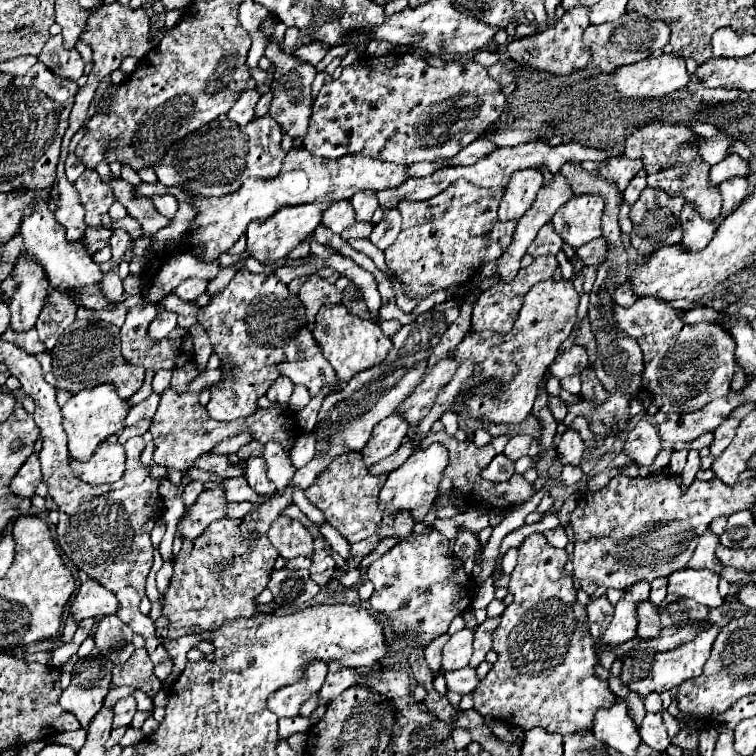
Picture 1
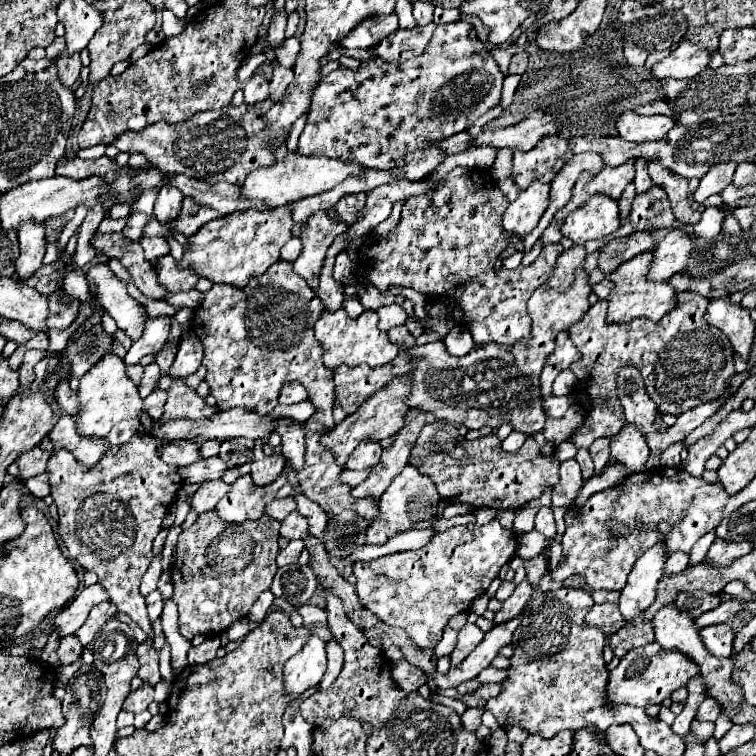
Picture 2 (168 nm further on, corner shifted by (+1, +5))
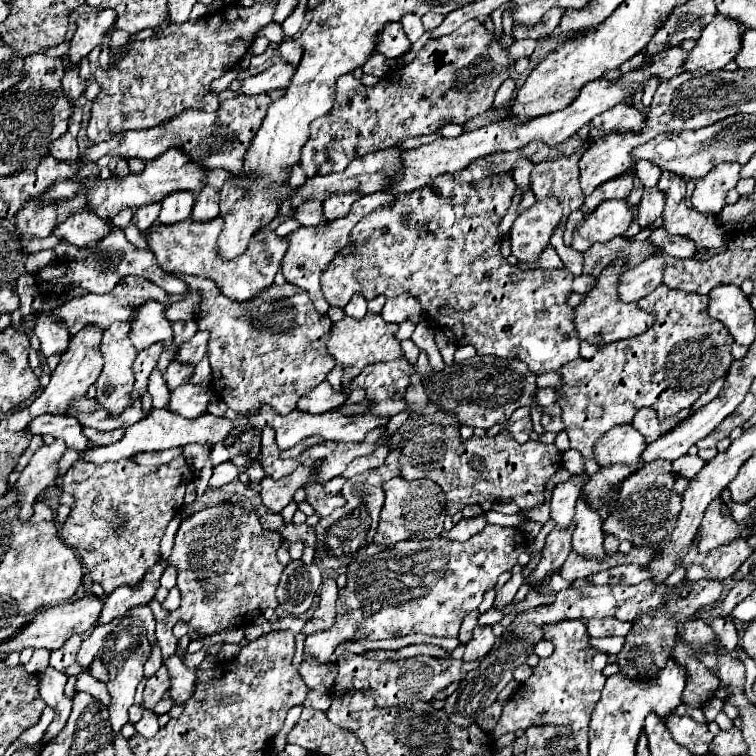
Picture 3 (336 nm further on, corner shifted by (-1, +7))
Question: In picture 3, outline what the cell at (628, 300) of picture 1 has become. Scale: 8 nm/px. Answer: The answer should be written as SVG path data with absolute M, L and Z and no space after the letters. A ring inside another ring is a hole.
M577 276L573 282L573 292L581 292L587 294L597 286L597 280L593 276Z

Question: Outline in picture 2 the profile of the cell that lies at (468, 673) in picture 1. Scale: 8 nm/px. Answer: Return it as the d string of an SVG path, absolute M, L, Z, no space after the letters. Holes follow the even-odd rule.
M487 668L477 676L477 680L483 682L483 684L487 684L487 682L503 682L507 678L509 678L509 672L507 670L497 670L497 668Z

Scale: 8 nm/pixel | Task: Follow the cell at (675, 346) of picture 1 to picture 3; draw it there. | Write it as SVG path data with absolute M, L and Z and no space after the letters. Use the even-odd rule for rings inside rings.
M665 284L655 288L649 296L639 300L641 308L655 312L657 320L655 324L641 336L633 336L629 340L617 340L609 344L591 344L581 340L581 356L565 368L561 368L563 384L557 388L561 392L559 406L563 410L563 424L565 432L569 434L571 448L579 450L585 458L585 474L595 476L601 466L595 462L595 442L613 426L627 424L633 420L633 414L637 408L651 406L657 410L659 420L675 416L679 410L691 408L691 404L699 398L697 392L705 392L717 378L725 376L733 356L731 356L731 344L735 342L733 336L727 332L727 328L709 316L707 312L707 296L697 296L681 290L671 290Z

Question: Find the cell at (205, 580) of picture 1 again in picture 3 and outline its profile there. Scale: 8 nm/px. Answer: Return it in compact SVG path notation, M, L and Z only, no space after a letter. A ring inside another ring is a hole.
M217 504L187 516L177 530L173 554L169 556L169 562L177 566L177 588L181 592L181 606L175 612L179 620L187 622L189 628L199 636L209 636L229 626L245 626L253 618L261 616L267 608L275 608L275 586L283 572L283 564L275 556L279 546L281 534L277 530L271 532L261 528L257 514L247 514L233 504Z

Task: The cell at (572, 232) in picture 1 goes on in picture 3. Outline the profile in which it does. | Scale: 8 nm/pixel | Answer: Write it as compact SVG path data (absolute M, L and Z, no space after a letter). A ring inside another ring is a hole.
M605 200L577 224L571 246L577 252L585 252L589 244L609 242L611 238L621 236L631 220L633 212L625 200Z

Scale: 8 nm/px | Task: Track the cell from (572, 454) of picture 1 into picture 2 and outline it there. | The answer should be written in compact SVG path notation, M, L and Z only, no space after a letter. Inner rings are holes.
M575 460L561 462L559 468L559 484L553 490L553 506L571 510L571 514L577 514L575 498L579 496L583 488L583 478L581 478L581 468Z

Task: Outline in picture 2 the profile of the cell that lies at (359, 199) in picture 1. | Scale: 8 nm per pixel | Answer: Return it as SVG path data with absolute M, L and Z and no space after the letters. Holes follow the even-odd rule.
M359 192L359 194L349 194L349 196L343 196L337 204L335 204L335 214L341 222L345 222L347 226L355 222L361 206L365 202L365 194Z

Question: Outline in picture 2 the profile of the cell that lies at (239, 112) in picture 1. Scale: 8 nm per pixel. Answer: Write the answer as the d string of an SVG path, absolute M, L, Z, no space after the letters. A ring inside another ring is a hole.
M255 74L249 82L245 82L243 92L245 92L247 104L257 104L261 100L267 100L269 98L269 78Z

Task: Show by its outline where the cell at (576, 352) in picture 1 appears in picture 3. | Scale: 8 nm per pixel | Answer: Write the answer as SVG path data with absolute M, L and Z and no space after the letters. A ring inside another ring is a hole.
M571 136L569 140L565 140L565 144L549 148L547 144L533 140L525 148L521 148L521 152L491 154L479 158L477 162L471 162L461 172L441 174L433 180L435 188L425 186L417 192L397 196L397 200L389 208L379 208L365 216L365 220L361 220L361 224L353 228L353 244L349 244L349 248L345 248L345 252L341 252L341 256L337 256L337 260L333 260L329 268L325 268L325 276L321 276L325 300L331 306L343 308L353 294L361 294L365 296L365 300L373 300L379 294L395 298L403 292L409 292L419 298L423 310L427 310L429 318L435 324L447 326L453 330L453 334L457 334L457 344L473 344L477 348L477 354L481 356L493 354L499 358L521 358L535 374L559 372L561 366L577 360L579 356L575 314L573 308L567 304L567 298L573 292L571 284L575 276L567 268L521 272L519 268L511 266L499 252L497 226L499 220L505 216L515 192L511 170L519 158L527 158L531 162L553 160L563 154L573 154L583 142L585 140L579 136ZM475 266L497 268L499 280L493 292L485 294L485 290L481 292L481 286L477 288Z

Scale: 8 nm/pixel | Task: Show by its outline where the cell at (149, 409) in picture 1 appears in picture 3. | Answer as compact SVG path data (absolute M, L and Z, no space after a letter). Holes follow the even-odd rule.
M181 384L175 390L169 392L169 404L167 410L177 412L179 416L193 418L207 410L207 404L211 400L211 388L207 384Z

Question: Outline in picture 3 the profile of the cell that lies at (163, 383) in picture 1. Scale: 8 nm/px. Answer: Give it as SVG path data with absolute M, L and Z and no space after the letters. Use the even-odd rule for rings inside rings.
M179 320L179 322L171 322L171 330L173 330L173 348L179 348L197 332L197 324L195 320L187 320L187 322Z

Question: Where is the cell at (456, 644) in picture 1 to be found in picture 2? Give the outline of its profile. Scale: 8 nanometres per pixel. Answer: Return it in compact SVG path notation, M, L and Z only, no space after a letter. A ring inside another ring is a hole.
M465 624L463 630L459 630L459 640L457 640L457 646L451 654L451 666L461 664L479 646L483 636L485 636L485 632L479 630L475 624Z

